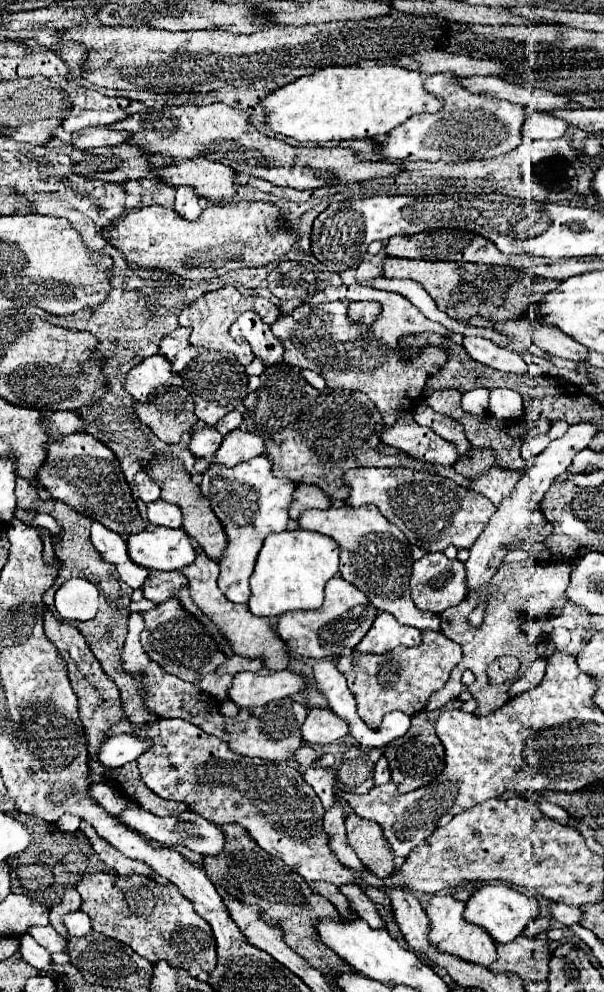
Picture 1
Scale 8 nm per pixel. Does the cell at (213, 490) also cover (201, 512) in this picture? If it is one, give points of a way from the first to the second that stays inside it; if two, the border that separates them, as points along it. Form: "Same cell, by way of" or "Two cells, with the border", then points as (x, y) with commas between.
Two cells, with the border (199, 486), (203, 497), (208, 499), (211, 509), (223, 524), (225, 533), (228, 535), (228, 545), (219, 562)

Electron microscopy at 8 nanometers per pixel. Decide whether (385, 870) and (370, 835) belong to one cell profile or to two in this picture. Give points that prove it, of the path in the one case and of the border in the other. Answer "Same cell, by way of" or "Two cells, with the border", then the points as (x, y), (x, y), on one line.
Same cell, by way of (380, 853)

